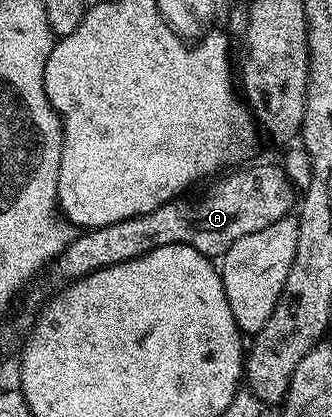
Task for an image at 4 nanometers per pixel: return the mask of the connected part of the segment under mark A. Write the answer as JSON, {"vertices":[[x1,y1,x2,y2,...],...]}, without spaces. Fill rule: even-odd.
{"vertices":[[279,165,276,166,252,166,249,170,240,170,237,174,232,174,229,178,224,178,221,182,216,182,212,187,209,188,208,191,205,192,204,195,201,196,197,202,184,202,185,200,173,200,167,202,166,204,162,204,158,208,154,208,154,212,146,212,142,216,134,216,130,220,118,220,118,224,108,224,106,226,99,226,97,230,85,229,83,232,77,233,75,237,73,237,72,242,69,244,67,248,58,255,55,260,50,263,50,271,52,270,52,278,56,282,60,282,59,284,67,284,70,282,75,282,77,278,81,278,82,276,86,276,90,272,94,272,95,270,101,270,102,268,106,268,107,266,113,266,114,264,122,264,126,260,134,260,138,256,142,256,146,252,150,252,154,248,158,248,159,246,165,246,166,244,174,244,175,242,184,242,187,246,192,246,198,252,202,252,207,256,207,258,211,258,213,260,219,259,223,256,229,248,232,247,233,242,237,242,238,240,242,240,242,236,250,236,250,232,262,232,262,228,266,228,266,224,274,224,274,220,278,220,279,218,287,218,289,217,291,208,294,206,294,198,292,202,292,190,294,191,293,183,289,182,288,177,284,174,283,169]]}

